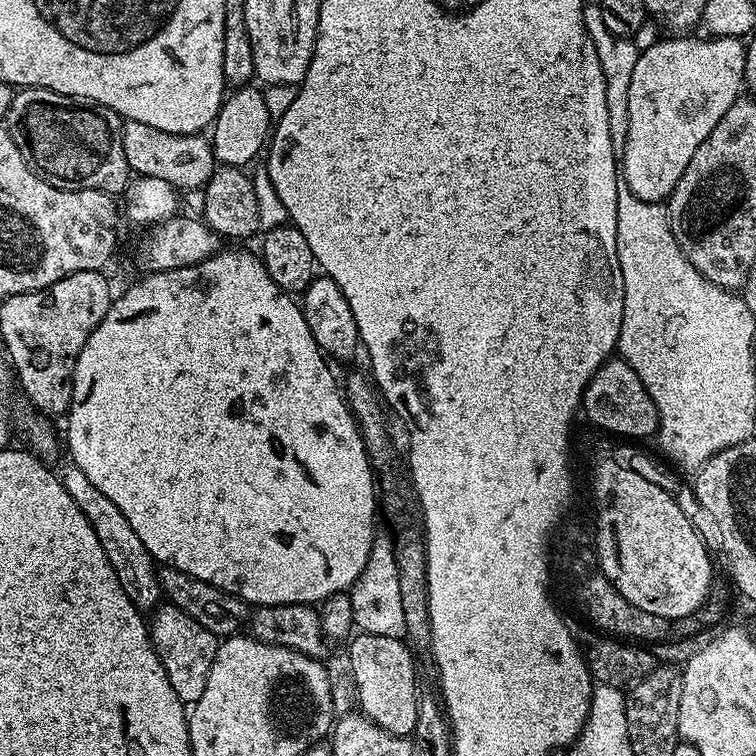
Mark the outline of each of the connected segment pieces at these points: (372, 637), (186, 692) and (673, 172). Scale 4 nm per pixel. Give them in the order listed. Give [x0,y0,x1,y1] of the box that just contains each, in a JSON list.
[[348,632,418,737],[151,602,218,706],[620,36,745,203]]

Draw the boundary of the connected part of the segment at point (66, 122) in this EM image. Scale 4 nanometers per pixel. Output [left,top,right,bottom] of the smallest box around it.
[6,88,130,197]

